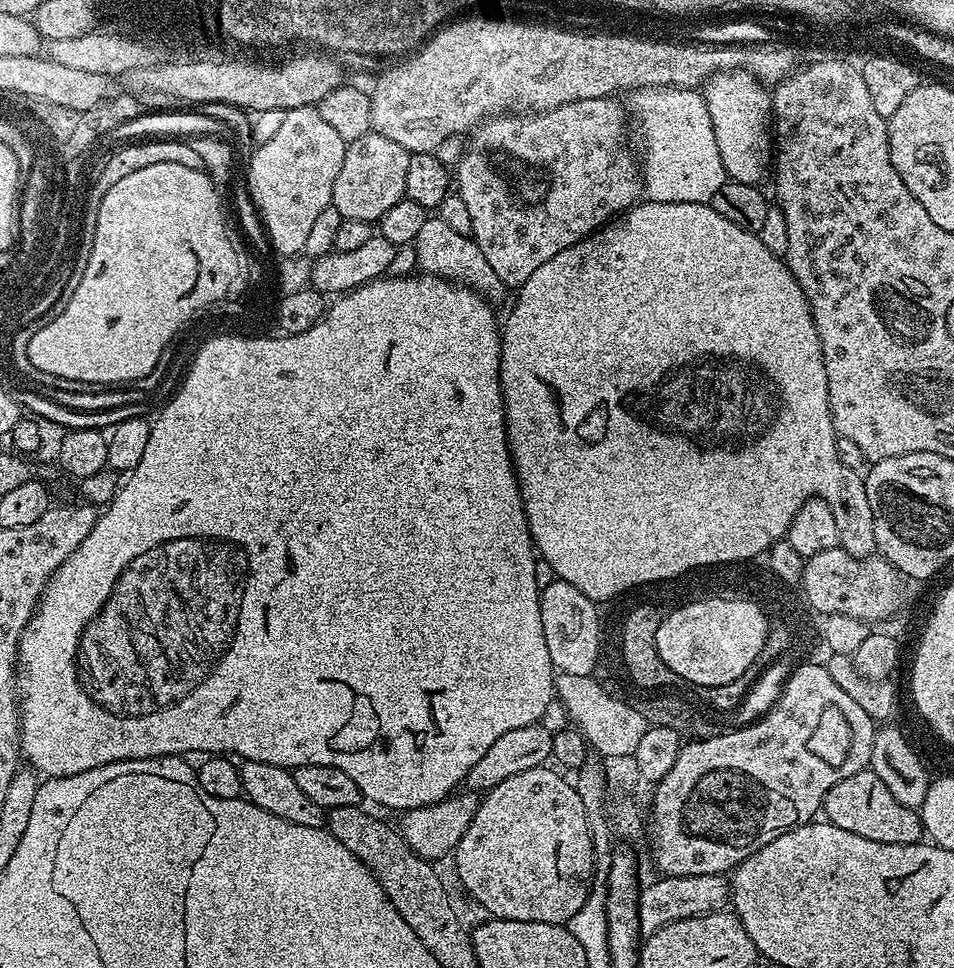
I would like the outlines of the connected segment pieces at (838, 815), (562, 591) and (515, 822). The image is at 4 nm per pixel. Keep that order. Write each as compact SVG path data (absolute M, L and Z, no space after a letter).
M865 770L838 782L826 794L822 809L827 823L842 830L850 830L862 838L870 838L883 844L918 844L925 839L925 825L921 813L915 808L902 806L890 790L886 790L882 778L870 770Z
M556 578L550 586L540 590L540 613L542 614L542 634L546 634L546 650L550 650L550 662L557 673L593 675L600 660L600 612L597 601L591 600L578 586Z
M541 766L534 770L522 770L522 774L514 774L514 778L506 778L498 782L490 791L483 793L478 810L466 826L466 834L458 842L454 853L456 859L456 876L460 879L460 884L488 911L489 917L497 920L517 920L518 922L546 922L547 924L567 925L568 920L581 910L586 902L589 889L593 884L593 845L589 827L586 824L586 809L582 806L582 801L576 793L576 785L571 779L559 776L552 769L552 766Z

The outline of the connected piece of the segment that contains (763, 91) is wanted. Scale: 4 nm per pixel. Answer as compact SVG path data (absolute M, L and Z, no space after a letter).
M718 71L703 85L702 97L710 114L725 177L738 184L763 185L774 163L774 117L769 89L747 71Z

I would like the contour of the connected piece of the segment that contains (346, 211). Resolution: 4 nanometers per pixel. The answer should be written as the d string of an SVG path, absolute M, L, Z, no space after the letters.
M369 130L356 141L350 141L344 149L342 158L342 170L338 170L338 178L334 178L334 194L332 195L332 207L338 210L338 214L345 220L367 220L379 222L390 210L390 206L405 199L406 169L410 166L410 153L398 142L393 142L382 134Z

